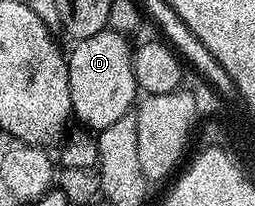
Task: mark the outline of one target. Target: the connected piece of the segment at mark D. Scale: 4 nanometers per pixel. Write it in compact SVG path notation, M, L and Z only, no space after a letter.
M106 30L76 41L72 45L73 53L68 53L73 116L81 119L86 129L100 130L111 126L111 122L119 122L119 118L130 115L138 99L139 89L133 73L134 49L125 40L128 39L122 33Z

